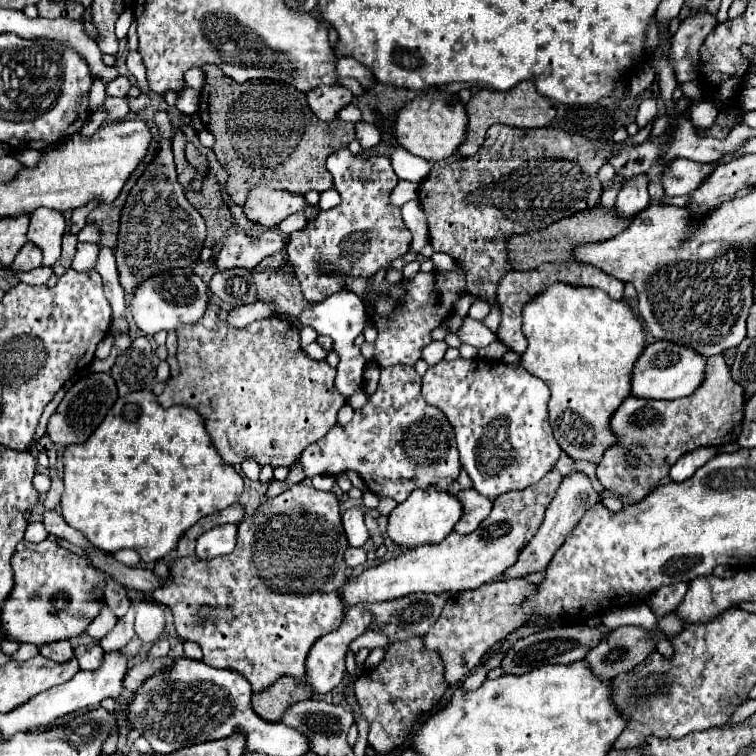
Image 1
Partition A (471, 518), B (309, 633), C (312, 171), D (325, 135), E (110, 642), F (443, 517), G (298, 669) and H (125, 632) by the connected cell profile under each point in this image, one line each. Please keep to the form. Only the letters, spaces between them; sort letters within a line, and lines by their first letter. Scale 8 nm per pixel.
A
B G
C D
E H
F

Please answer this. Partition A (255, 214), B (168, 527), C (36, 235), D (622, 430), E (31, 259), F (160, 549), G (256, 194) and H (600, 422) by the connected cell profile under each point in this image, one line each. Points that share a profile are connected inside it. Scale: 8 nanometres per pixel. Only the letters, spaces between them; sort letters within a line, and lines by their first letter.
A G
B F
C
D
E
H

